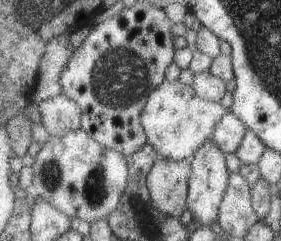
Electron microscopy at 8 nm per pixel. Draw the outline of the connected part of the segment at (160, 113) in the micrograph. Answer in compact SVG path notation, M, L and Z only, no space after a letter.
M166 80L151 95L147 108L142 116L150 143L157 148L160 157L171 160L187 160L205 146L209 138L214 138L215 129L223 116L230 111L221 102L204 99L193 85L184 84L181 80Z

